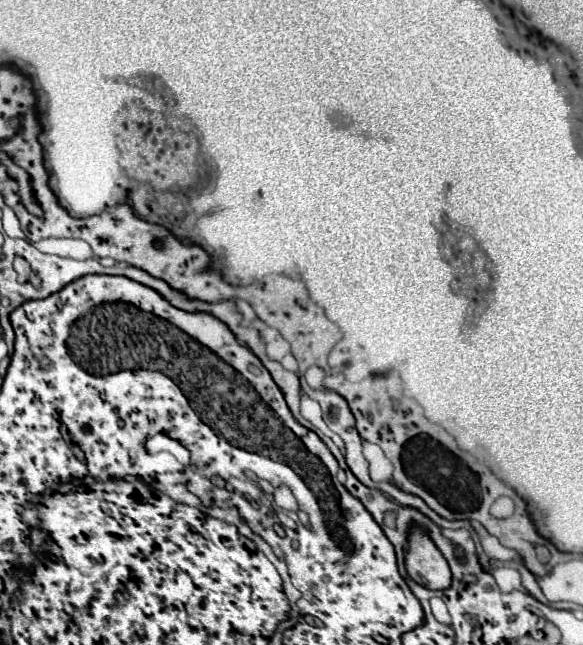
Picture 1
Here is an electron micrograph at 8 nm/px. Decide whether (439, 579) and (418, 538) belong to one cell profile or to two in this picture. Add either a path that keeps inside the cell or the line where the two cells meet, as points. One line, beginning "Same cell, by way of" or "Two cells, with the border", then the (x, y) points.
Same cell, by way of (440, 576)

